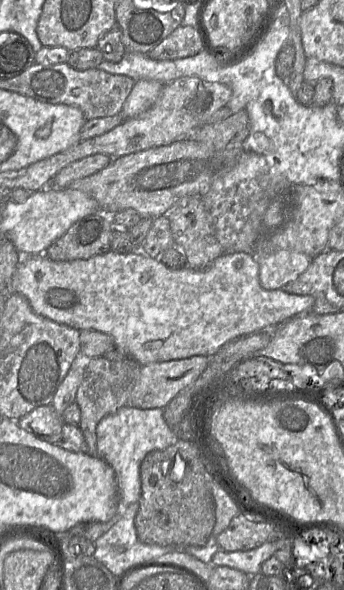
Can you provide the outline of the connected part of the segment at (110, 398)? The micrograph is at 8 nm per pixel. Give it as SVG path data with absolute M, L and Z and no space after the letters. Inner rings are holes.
M98 357L84 361L83 378L77 390L75 403L79 406L81 413L78 427L85 437L88 446L87 454L97 455L96 428L100 421L129 404L129 397L139 378L141 366L130 357L122 360Z

